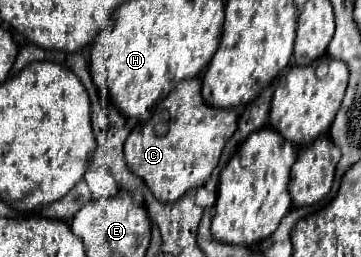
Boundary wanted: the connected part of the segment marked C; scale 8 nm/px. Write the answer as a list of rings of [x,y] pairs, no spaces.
[[[185,79],[165,97],[147,123],[133,127],[125,141],[125,159],[129,169],[147,183],[157,199],[175,203],[189,189],[205,185],[235,129],[237,113],[205,105],[201,99],[201,79]]]

